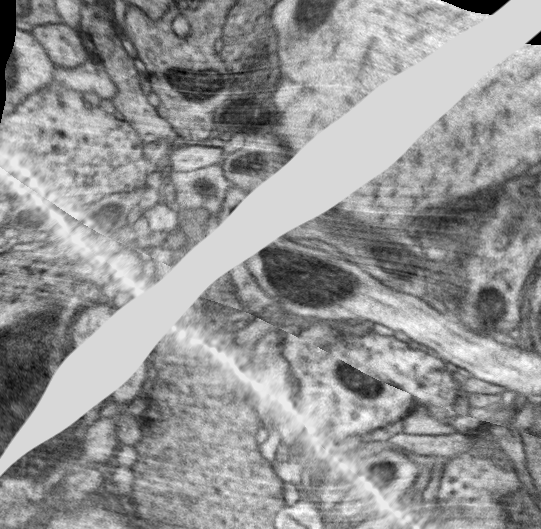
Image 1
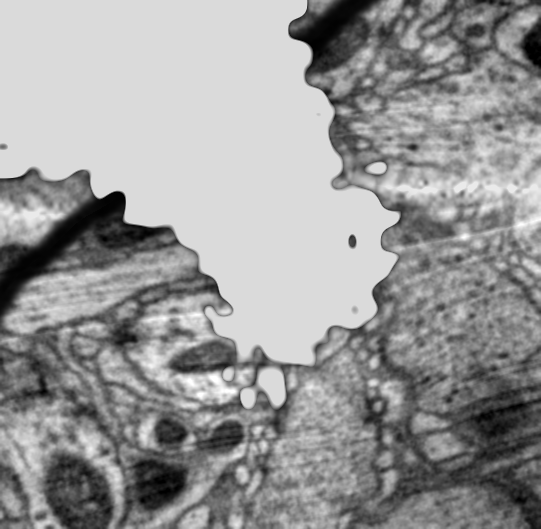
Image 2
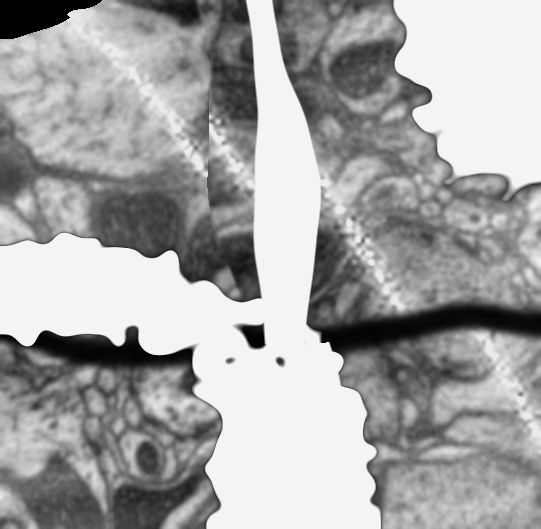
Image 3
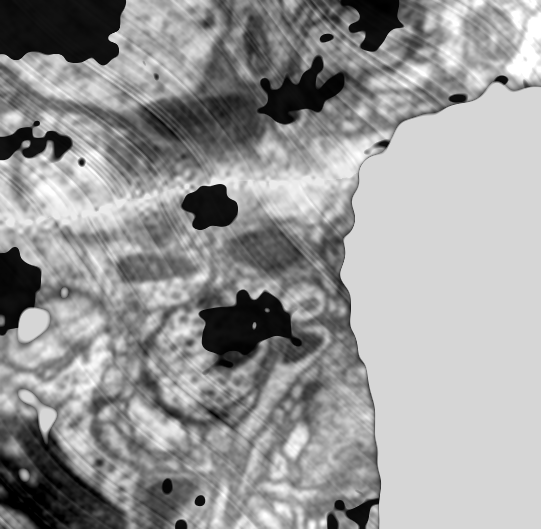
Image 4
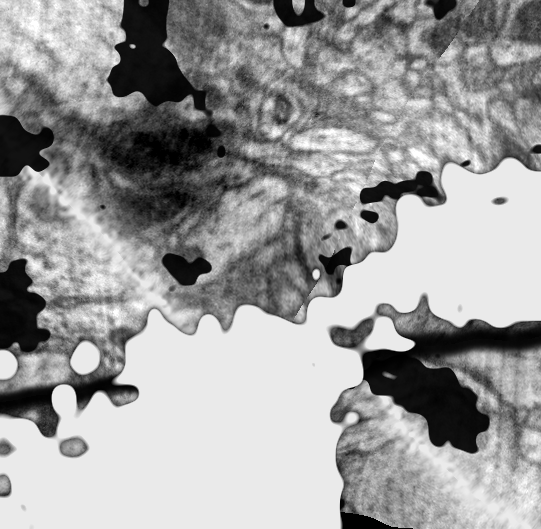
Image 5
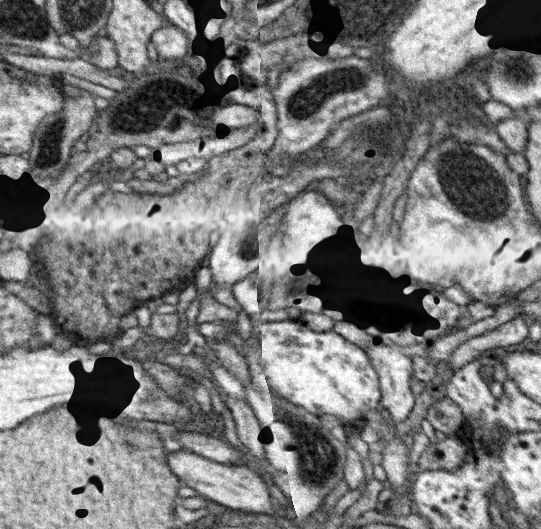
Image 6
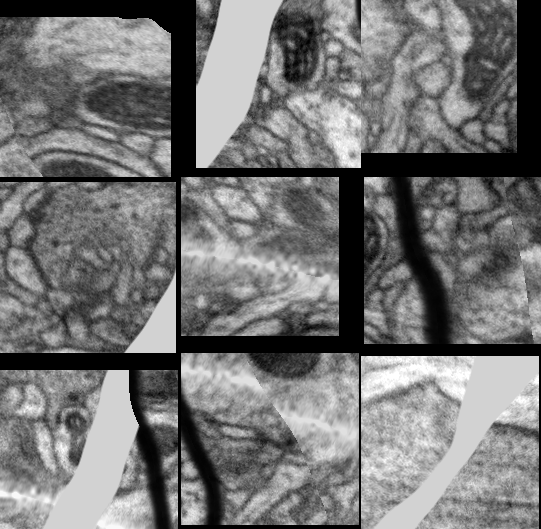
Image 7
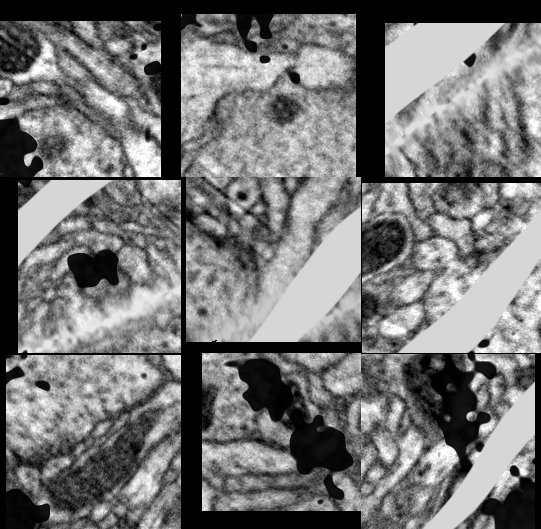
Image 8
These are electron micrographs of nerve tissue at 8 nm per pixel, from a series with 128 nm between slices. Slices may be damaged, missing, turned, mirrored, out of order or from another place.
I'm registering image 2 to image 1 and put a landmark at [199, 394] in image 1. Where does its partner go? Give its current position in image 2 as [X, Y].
[319, 401]

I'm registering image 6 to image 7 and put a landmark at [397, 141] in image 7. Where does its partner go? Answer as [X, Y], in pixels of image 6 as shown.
[206, 500]

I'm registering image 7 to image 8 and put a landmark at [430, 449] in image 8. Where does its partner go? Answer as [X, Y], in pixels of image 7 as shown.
[312, 83]

